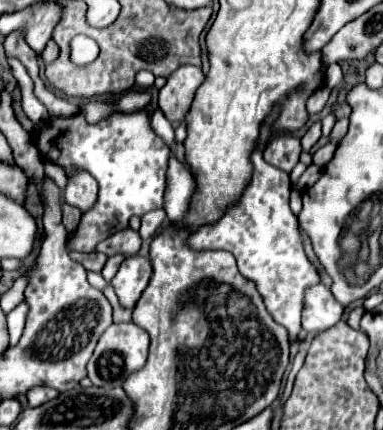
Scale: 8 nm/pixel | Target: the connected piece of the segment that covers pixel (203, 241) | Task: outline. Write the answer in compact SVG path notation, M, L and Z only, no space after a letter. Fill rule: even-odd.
M257 149L251 155L251 163L255 171L237 207L231 207L229 215L225 215L221 223L205 227L205 231L193 235L193 239L189 239L189 245L197 249L215 247L229 251L237 261L239 273L247 281L255 283L255 289L263 297L263 303L271 317L287 329L289 343L295 343L301 331L305 289L319 283L319 275L305 255L297 217L289 209L289 175L265 163L261 151Z

